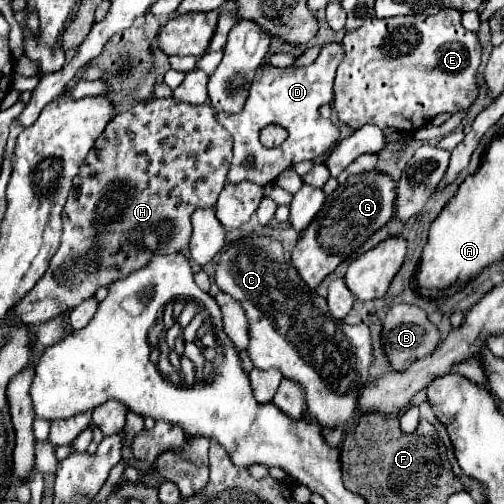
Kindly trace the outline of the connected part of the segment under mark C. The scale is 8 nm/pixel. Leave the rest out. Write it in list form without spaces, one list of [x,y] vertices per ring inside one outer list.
[[[245,233],[239,239],[231,239],[229,235],[225,249],[219,253],[215,283],[223,293],[235,297],[249,317],[251,343],[247,351],[253,365],[257,369],[275,367],[277,371],[281,371],[283,379],[301,385],[307,405],[305,415],[315,419],[321,427],[335,429],[339,425],[347,425],[357,415],[359,393],[363,391],[367,381],[371,381],[369,367],[373,365],[375,357],[367,325],[345,325],[343,321],[335,319],[327,307],[327,301],[319,297],[315,291],[309,293],[311,289],[307,289],[307,285],[299,281],[299,275],[283,257],[281,243],[269,237]]]

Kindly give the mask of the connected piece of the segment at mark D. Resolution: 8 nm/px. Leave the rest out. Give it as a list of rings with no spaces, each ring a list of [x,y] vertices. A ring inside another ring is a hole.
[[[331,43],[323,47],[319,57],[305,67],[257,67],[255,81],[249,89],[249,97],[243,113],[239,115],[217,115],[219,123],[233,137],[233,163],[227,179],[231,183],[255,181],[257,185],[267,185],[279,177],[281,171],[291,169],[295,163],[313,161],[329,153],[341,139],[341,131],[327,119],[319,115],[319,107],[331,103],[333,99],[333,79],[339,63],[343,61],[343,45]],[[269,125],[281,125],[287,129],[289,137],[283,145],[275,149],[265,149],[259,141],[259,131]]]

